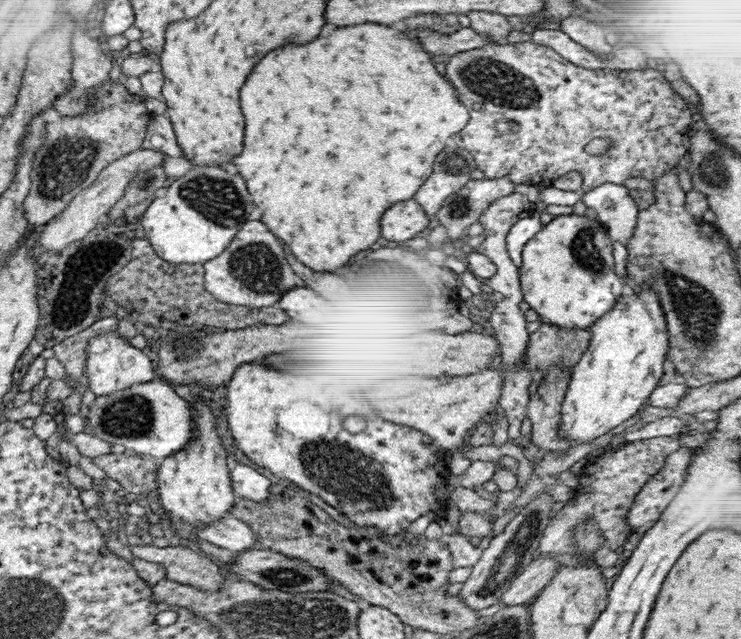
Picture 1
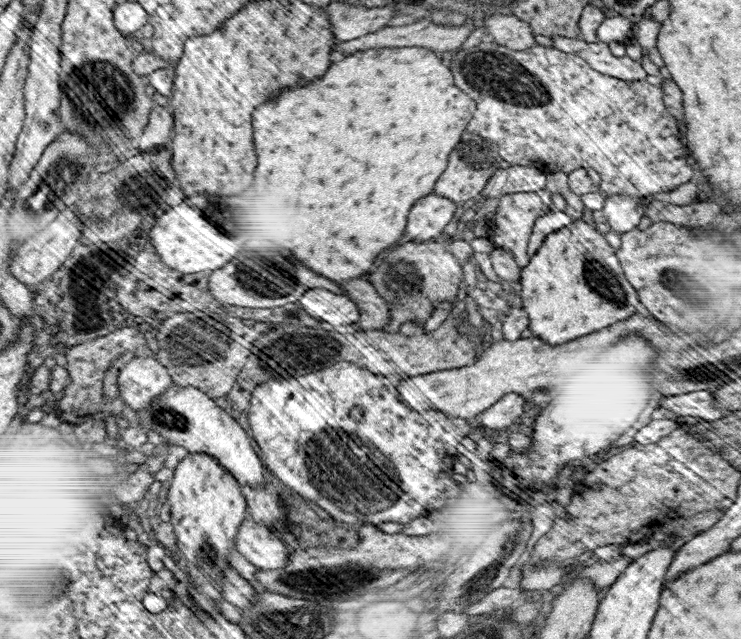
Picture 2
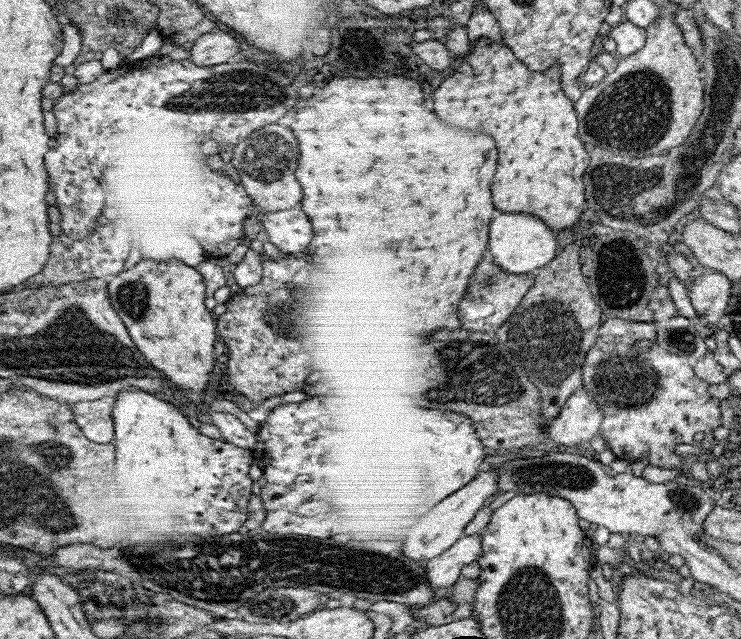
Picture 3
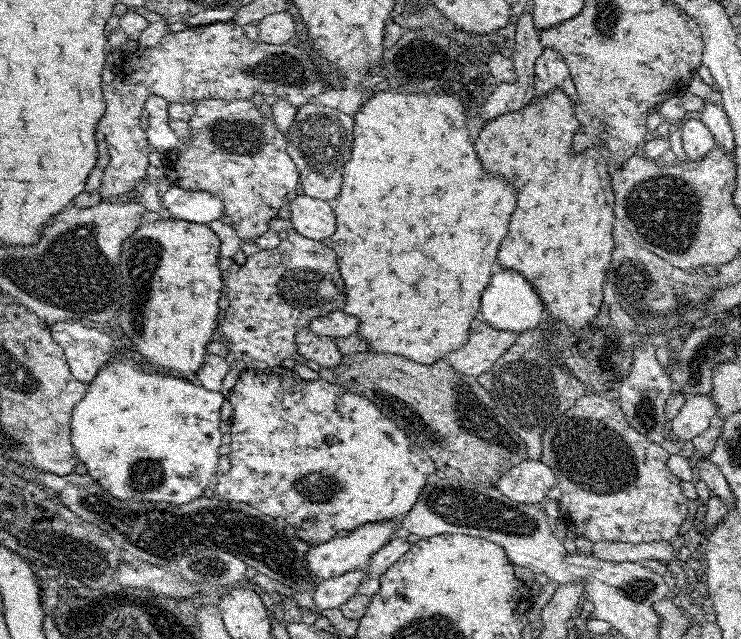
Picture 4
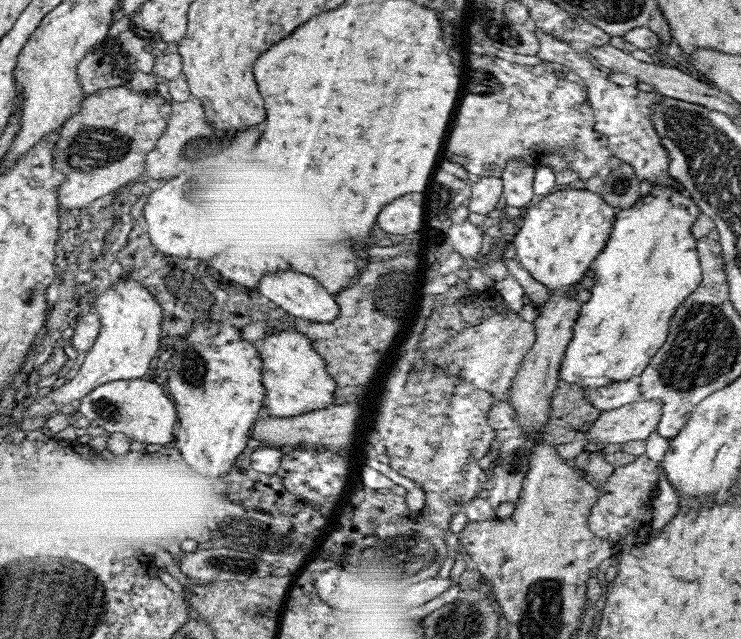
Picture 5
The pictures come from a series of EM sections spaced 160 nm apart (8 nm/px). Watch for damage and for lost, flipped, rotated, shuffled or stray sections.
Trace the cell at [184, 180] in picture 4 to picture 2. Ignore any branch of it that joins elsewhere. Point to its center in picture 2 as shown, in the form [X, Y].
[514, 214]

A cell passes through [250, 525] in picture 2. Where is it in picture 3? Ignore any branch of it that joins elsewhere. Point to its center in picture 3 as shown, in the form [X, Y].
[443, 570]

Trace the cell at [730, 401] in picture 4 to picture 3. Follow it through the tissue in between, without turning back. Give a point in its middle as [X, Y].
[733, 255]

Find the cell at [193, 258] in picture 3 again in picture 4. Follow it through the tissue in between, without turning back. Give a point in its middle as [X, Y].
[202, 207]

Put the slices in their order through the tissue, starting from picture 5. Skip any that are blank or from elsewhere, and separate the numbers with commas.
5, 1, 2, 3, 4

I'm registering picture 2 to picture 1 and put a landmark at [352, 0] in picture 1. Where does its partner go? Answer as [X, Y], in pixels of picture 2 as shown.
[367, 10]

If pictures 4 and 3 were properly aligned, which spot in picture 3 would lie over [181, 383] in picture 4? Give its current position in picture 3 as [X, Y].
[205, 439]

